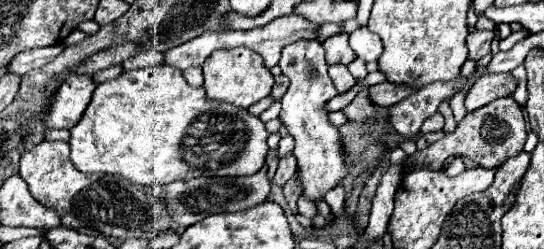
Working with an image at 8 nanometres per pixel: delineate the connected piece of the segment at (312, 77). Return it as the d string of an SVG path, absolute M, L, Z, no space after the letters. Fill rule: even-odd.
M298 40L282 48L282 56L278 62L282 74L290 80L286 94L282 96L282 112L280 120L286 126L288 134L294 138L294 156L298 160L298 184L302 194L316 202L322 200L324 194L336 188L348 176L348 162L344 156L342 136L336 126L328 120L328 110L324 108L328 100L332 100L338 92L328 76L328 64L324 60L324 48L318 40Z

